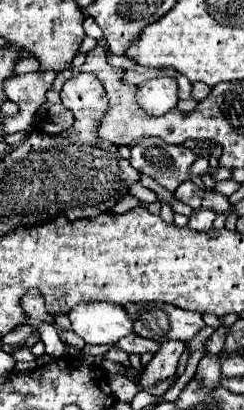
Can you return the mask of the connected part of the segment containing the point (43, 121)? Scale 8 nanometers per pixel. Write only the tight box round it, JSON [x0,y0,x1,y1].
[35,70,77,134]

